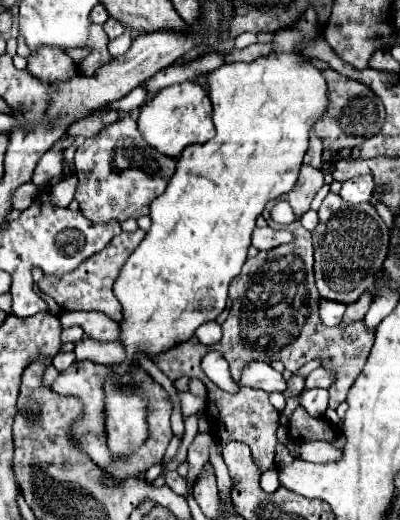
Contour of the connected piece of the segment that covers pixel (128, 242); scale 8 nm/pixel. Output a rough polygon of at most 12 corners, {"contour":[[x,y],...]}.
{"contour":[[122,232],[70,278],[38,286],[64,310],[122,322],[114,282],[146,232]]}

